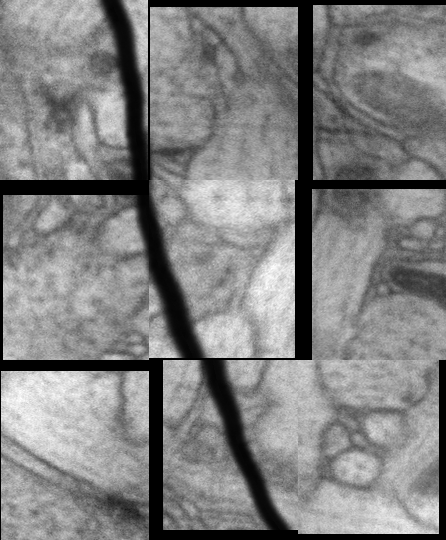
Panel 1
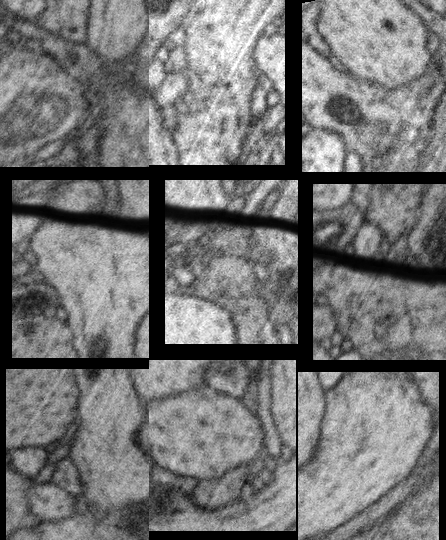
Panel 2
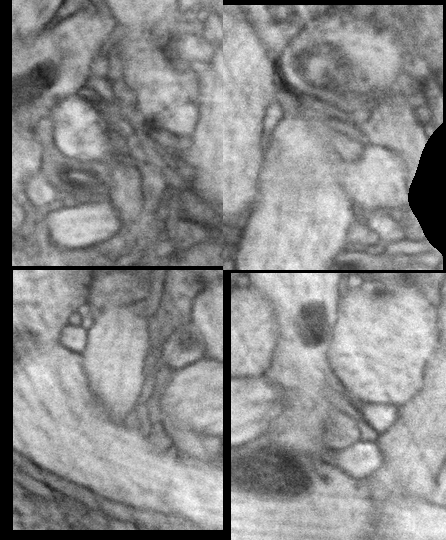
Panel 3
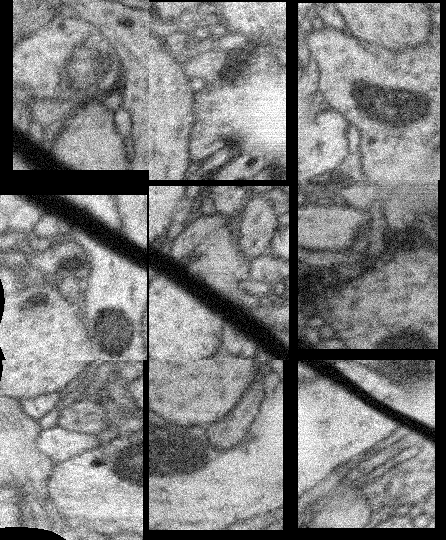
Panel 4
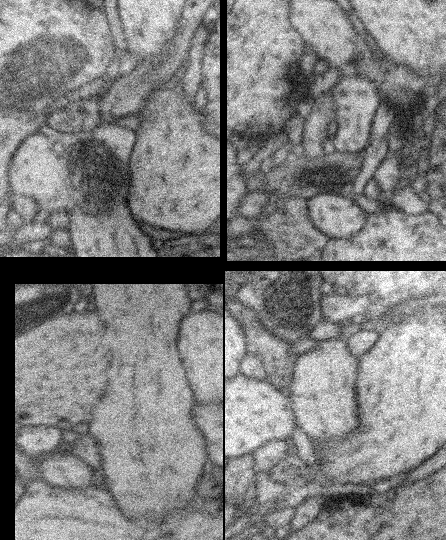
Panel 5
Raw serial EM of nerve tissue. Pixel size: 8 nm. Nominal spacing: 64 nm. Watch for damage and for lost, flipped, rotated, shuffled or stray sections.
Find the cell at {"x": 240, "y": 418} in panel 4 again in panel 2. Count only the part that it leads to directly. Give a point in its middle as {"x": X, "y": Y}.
{"x": 217, "y": 493}

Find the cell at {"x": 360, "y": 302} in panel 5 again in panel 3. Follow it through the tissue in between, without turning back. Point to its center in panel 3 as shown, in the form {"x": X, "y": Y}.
{"x": 122, "y": 287}

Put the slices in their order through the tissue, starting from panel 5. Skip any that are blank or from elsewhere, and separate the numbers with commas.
5, 1, 2, 3, 4

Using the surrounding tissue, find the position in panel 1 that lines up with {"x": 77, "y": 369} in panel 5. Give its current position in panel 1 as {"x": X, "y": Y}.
{"x": 379, "y": 357}

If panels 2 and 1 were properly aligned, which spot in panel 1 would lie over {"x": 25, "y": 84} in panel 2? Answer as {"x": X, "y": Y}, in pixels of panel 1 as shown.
{"x": 396, "y": 64}

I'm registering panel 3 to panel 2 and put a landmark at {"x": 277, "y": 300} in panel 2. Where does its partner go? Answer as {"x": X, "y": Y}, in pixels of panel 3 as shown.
{"x": 150, "y": 285}

